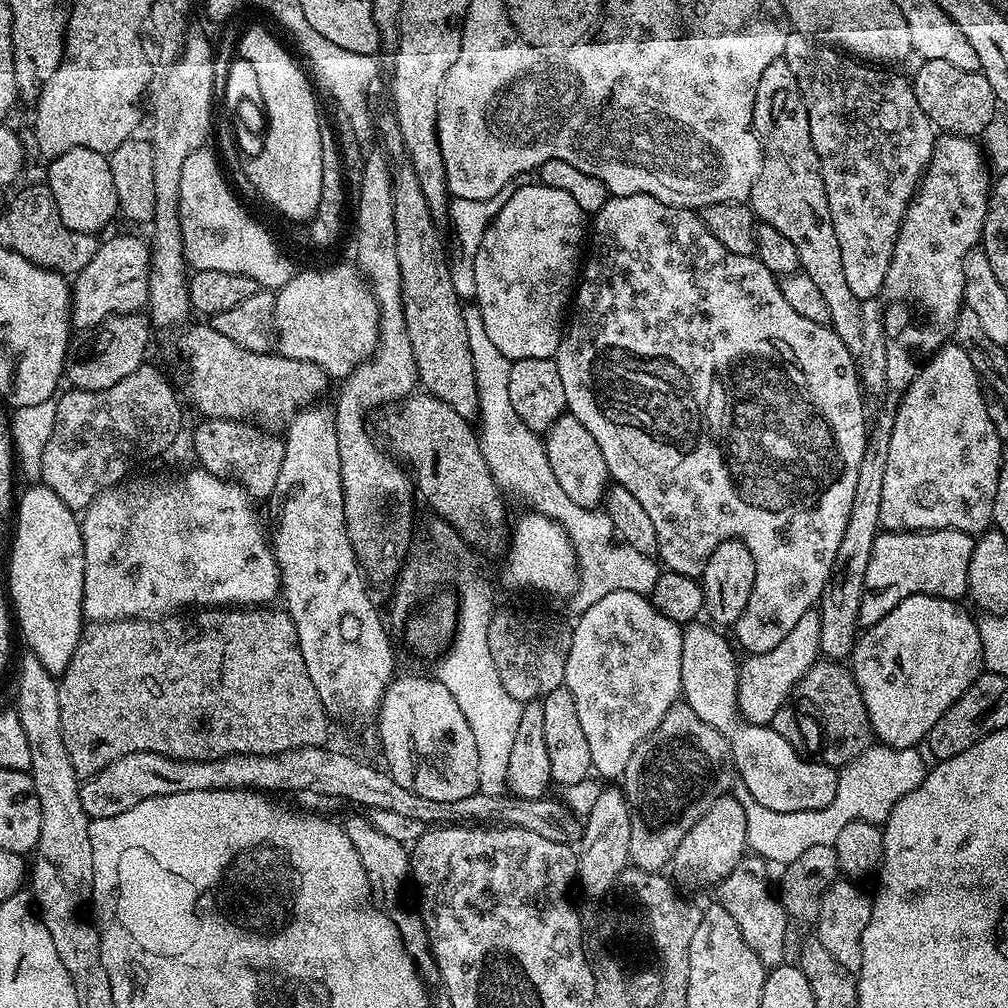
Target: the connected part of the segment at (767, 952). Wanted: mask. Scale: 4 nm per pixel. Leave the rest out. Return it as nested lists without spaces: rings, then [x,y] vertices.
[[[745,854],[738,866],[734,866],[734,870],[730,870],[730,874],[726,874],[726,878],[715,889],[715,899],[734,918],[734,922],[738,922],[738,930],[742,930],[746,946],[750,946],[765,969],[785,963],[784,947],[788,944],[788,924],[790,925],[788,912],[774,891],[774,880],[768,877],[768,871],[768,861],[755,854]]]

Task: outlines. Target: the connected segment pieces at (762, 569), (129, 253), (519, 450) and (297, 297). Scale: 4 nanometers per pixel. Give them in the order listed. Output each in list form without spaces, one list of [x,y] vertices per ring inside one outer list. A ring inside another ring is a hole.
[[[630,194],[629,196],[612,196],[606,202],[606,206],[602,206],[602,210],[594,213],[593,220],[596,221],[593,224],[591,221],[590,224],[590,247],[587,249],[586,259],[582,264],[582,275],[579,277],[578,287],[574,292],[574,307],[571,309],[570,319],[567,321],[554,357],[558,366],[558,374],[562,378],[562,386],[566,389],[567,411],[574,418],[578,418],[578,422],[582,422],[582,426],[586,426],[586,430],[590,430],[594,442],[598,442],[598,450],[602,450],[602,458],[606,458],[609,477],[615,483],[626,486],[626,490],[630,490],[630,494],[634,494],[634,498],[638,498],[638,503],[646,509],[646,514],[650,514],[650,523],[658,534],[658,546],[660,547],[658,556],[667,571],[699,577],[710,558],[710,554],[714,554],[716,546],[727,540],[741,540],[750,550],[750,554],[754,554],[754,570],[756,571],[754,590],[750,590],[750,602],[746,602],[746,610],[742,610],[742,618],[738,618],[738,622],[734,625],[734,632],[736,632],[734,640],[737,645],[740,643],[745,648],[745,653],[754,656],[762,654],[766,650],[774,650],[774,646],[778,646],[778,642],[782,642],[782,638],[786,638],[786,634],[790,634],[790,630],[794,630],[798,618],[802,618],[802,614],[811,612],[817,607],[822,590],[832,573],[834,554],[838,554],[838,542],[842,542],[846,522],[850,522],[850,506],[854,506],[854,494],[858,490],[858,466],[862,466],[862,454],[866,448],[870,431],[869,425],[867,423],[864,425],[864,399],[866,396],[862,391],[857,357],[844,345],[842,338],[838,338],[838,334],[832,332],[828,324],[810,322],[810,318],[802,318],[802,314],[797,314],[787,304],[786,298],[782,298],[779,279],[773,276],[770,270],[766,270],[766,266],[762,266],[762,262],[756,259],[755,255],[730,254],[730,250],[726,250],[726,246],[722,246],[722,242],[718,242],[718,238],[714,238],[714,234],[710,234],[710,230],[706,230],[706,226],[693,209],[675,208],[669,204],[658,202],[658,198],[646,194]]]
[[[112,236],[101,243],[90,263],[71,281],[73,329],[95,329],[108,316],[140,312],[148,303],[150,248],[136,236]]]
[[[474,302],[464,304],[466,335],[470,342],[470,358],[474,358],[474,378],[478,386],[478,435],[480,449],[492,471],[492,477],[501,490],[517,492],[528,503],[529,509],[542,513],[546,518],[558,522],[570,538],[576,551],[576,564],[580,567],[580,584],[567,599],[573,615],[579,616],[594,606],[599,598],[614,594],[614,590],[651,593],[654,582],[660,577],[662,568],[653,557],[626,546],[614,530],[614,522],[600,508],[578,506],[558,486],[550,458],[546,458],[541,433],[530,430],[522,418],[518,418],[510,403],[510,370],[512,361],[494,346],[490,333],[482,322],[482,310]]]
[[[349,264],[297,271],[276,292],[274,344],[279,355],[314,362],[329,378],[348,377],[380,341],[378,302],[367,279]]]

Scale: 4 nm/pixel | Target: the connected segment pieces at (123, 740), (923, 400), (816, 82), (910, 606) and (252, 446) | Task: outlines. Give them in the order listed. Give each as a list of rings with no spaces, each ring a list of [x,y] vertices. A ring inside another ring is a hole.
[[[217,606],[215,608],[192,610],[187,614],[169,614],[159,618],[102,620],[89,623],[87,627],[85,627],[84,633],[80,635],[80,641],[74,650],[74,658],[70,658],[70,666],[66,666],[66,670],[59,673],[58,676],[58,718],[62,718],[62,742],[66,742],[66,754],[70,754],[70,762],[74,766],[76,775],[81,778],[87,778],[94,775],[98,770],[110,766],[110,762],[114,762],[126,754],[134,754],[135,752],[153,752],[154,754],[162,754],[170,758],[178,758],[179,760],[217,760],[223,756],[233,756],[234,754],[258,754],[259,756],[269,756],[270,754],[278,754],[286,750],[294,750],[295,748],[319,748],[327,745],[329,743],[328,724],[330,725],[330,717],[328,713],[324,711],[322,702],[318,698],[318,690],[314,690],[314,682],[310,682],[310,674],[306,674],[306,662],[302,662],[302,650],[298,646],[298,630],[294,626],[294,622],[288,616],[287,611],[285,611],[283,607],[276,607],[277,606]]]
[[[949,342],[931,353],[927,360],[928,365],[917,371],[914,382],[899,397],[900,408],[895,409],[890,454],[886,454],[886,478],[882,478],[880,526],[890,532],[932,532],[935,528],[953,528],[980,534],[992,524],[1002,441],[986,414],[983,401],[986,392],[966,350]]]
[[[794,31],[788,33],[782,59],[788,63],[790,70],[794,70],[794,74],[798,78],[798,90],[802,90],[806,114],[810,118],[810,138],[814,142],[814,150],[818,154],[820,173],[826,190],[830,222],[834,222],[834,234],[838,238],[838,250],[842,250],[842,271],[846,274],[846,283],[850,285],[854,298],[861,301],[877,299],[884,290],[886,270],[890,266],[890,258],[894,250],[894,242],[898,238],[898,230],[902,226],[902,218],[906,214],[908,203],[916,194],[920,177],[924,175],[924,167],[930,162],[930,154],[936,145],[937,129],[930,122],[930,118],[926,118],[926,114],[922,114],[922,106],[918,106],[918,98],[914,98],[914,90],[907,75],[895,76],[892,73],[895,71],[885,70],[880,66],[869,66],[843,51],[811,40],[809,36],[803,36],[800,32]]]
[[[914,594],[910,598],[902,598],[902,602],[898,602],[898,606],[894,606],[894,610],[890,610],[890,614],[886,614],[886,618],[882,618],[874,626],[864,628],[857,635],[856,645],[852,647],[852,655],[850,657],[850,671],[852,677],[858,682],[858,690],[862,694],[862,702],[868,711],[868,717],[872,723],[872,735],[881,745],[888,745],[889,748],[917,747],[927,737],[928,731],[934,726],[934,722],[938,722],[938,718],[942,718],[942,714],[946,714],[946,710],[950,710],[950,706],[954,706],[954,702],[958,702],[958,698],[962,698],[962,694],[966,694],[966,690],[970,690],[972,683],[979,678],[984,668],[980,626],[974,619],[974,616],[972,620],[971,614],[966,609],[959,608],[960,606],[954,600],[927,596],[926,594]]]
[[[247,420],[199,421],[192,436],[192,448],[196,451],[199,467],[221,478],[231,478],[241,484],[253,501],[268,500],[271,497],[278,474],[282,474],[283,439],[275,431]]]

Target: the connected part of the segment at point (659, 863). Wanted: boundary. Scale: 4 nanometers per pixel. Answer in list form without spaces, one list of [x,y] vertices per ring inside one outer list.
[[[683,702],[673,704],[670,710],[666,710],[666,714],[662,718],[662,722],[658,722],[658,726],[653,732],[641,742],[634,750],[634,754],[630,754],[630,762],[626,762],[626,770],[622,777],[622,791],[628,809],[630,810],[630,860],[635,867],[642,870],[650,870],[658,872],[667,869],[672,862],[672,855],[678,850],[678,846],[682,842],[682,838],[686,838],[686,834],[690,830],[690,826],[694,826],[694,822],[698,822],[698,818],[702,818],[702,814],[706,814],[706,810],[714,803],[714,801],[722,795],[732,784],[732,780],[728,775],[734,767],[732,761],[732,747],[728,744],[728,739],[718,730],[714,730],[714,726],[706,726],[706,722],[702,722],[702,718],[698,718],[698,714],[694,714],[694,710],[690,710],[690,706]]]

